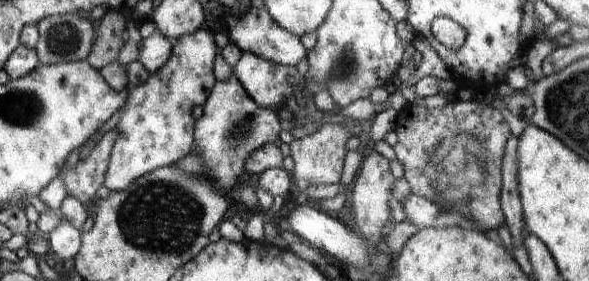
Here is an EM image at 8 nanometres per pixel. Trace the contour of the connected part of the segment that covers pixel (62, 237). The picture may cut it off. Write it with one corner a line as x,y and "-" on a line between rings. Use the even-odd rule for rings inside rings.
60,215
60,224
54,228
46,239
49,243
49,251
55,258
70,260
75,258
81,248
81,232
70,220
64,220

